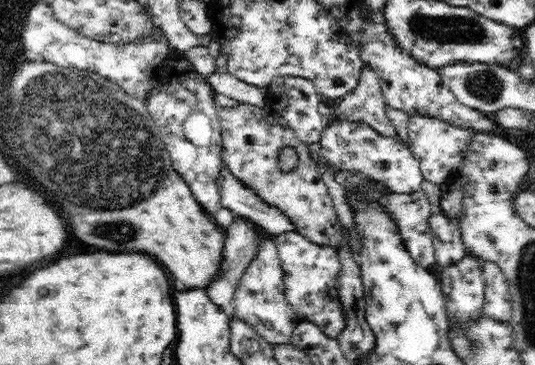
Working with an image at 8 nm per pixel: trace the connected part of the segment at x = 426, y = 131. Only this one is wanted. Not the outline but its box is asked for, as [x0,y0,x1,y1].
[406,115,474,184]

